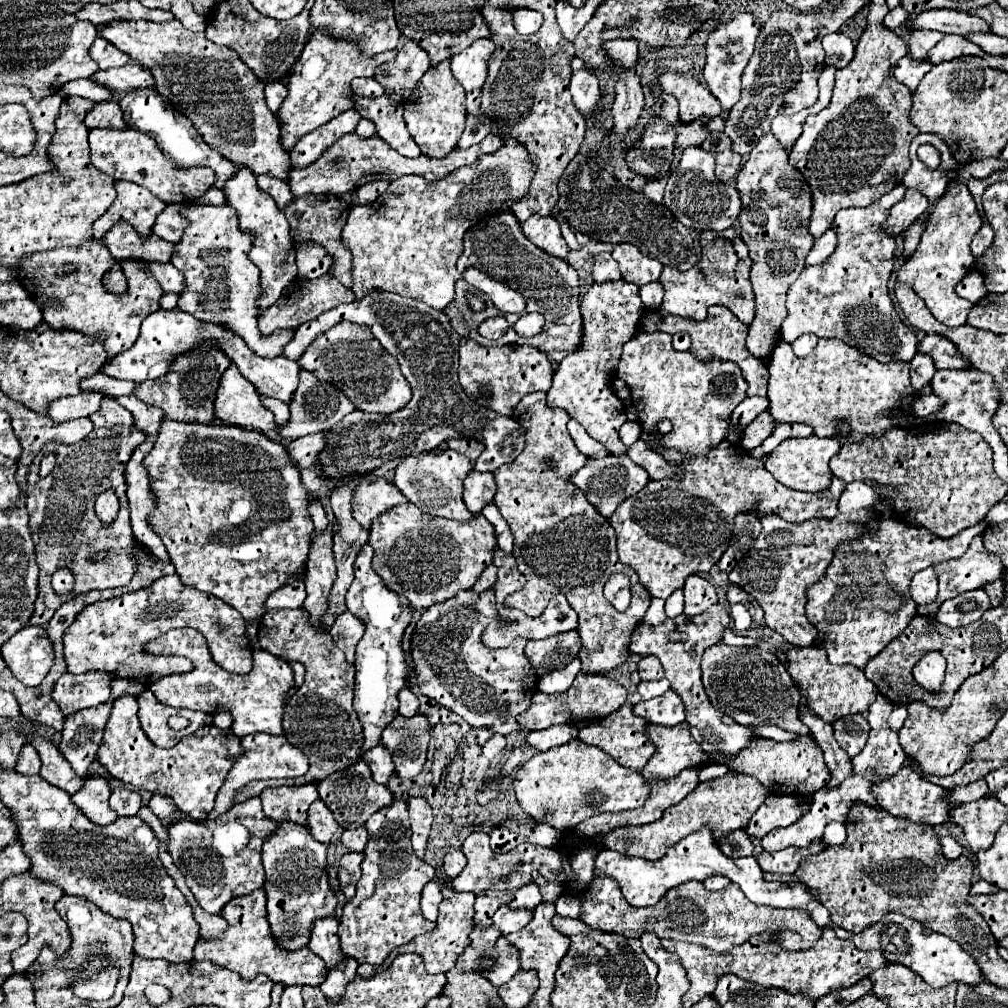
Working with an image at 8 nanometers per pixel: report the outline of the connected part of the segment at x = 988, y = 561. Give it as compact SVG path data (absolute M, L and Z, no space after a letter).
M979 535L973 539L973 543L971 543L969 551L965 553L965 557L953 559L953 561L945 561L941 565L935 565L935 571L939 575L939 595L937 595L937 599L931 605L921 605L919 611L917 611L919 615L931 615L933 617L939 611L939 607L941 607L943 601L953 599L959 593L985 587L987 583L993 583L993 581L997 581L997 579L1003 577L1003 565L1001 565L1001 561L997 557L993 557L993 553L989 553L983 547L983 541L981 541Z

